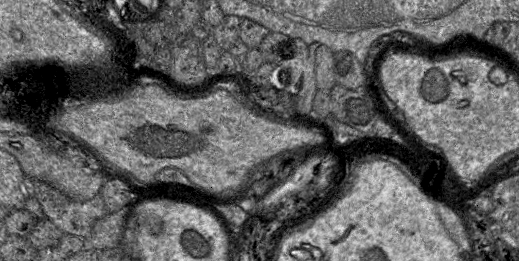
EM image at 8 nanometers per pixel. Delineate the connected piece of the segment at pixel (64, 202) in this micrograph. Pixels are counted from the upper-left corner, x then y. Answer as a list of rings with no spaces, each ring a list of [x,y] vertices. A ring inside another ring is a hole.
[[[34,180],[34,197],[41,204],[45,217],[64,234],[88,240],[95,222],[107,215],[100,194],[88,201],[76,201],[48,183]]]

